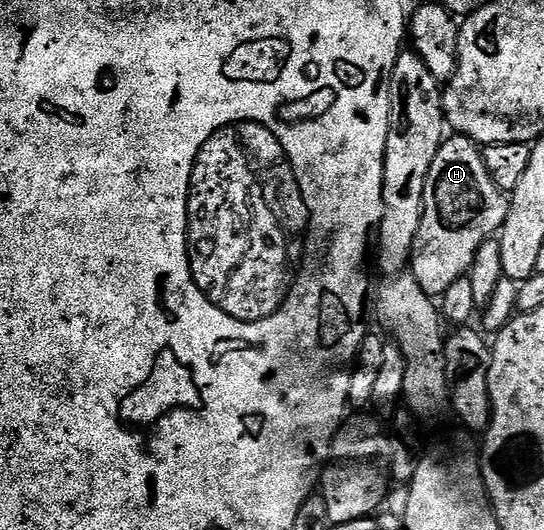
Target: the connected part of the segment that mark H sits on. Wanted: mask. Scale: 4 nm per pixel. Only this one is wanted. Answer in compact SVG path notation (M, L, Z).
M456 134L446 138L441 144L439 154L435 154L435 162L431 162L431 170L427 174L423 218L415 234L411 257L413 277L419 282L419 286L423 286L428 296L441 297L453 282L468 273L475 262L476 251L500 233L509 213L509 202L510 197L496 185L495 178L488 172L478 144L468 140L466 136Z

